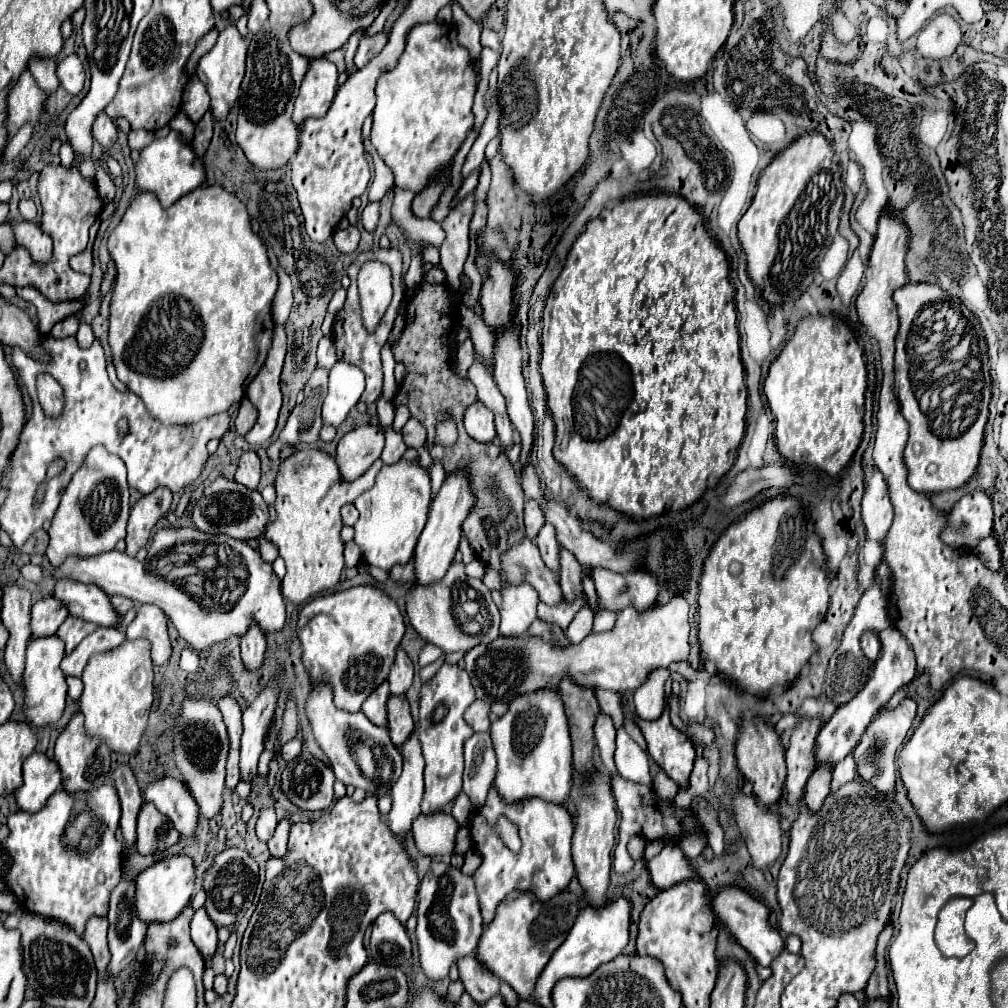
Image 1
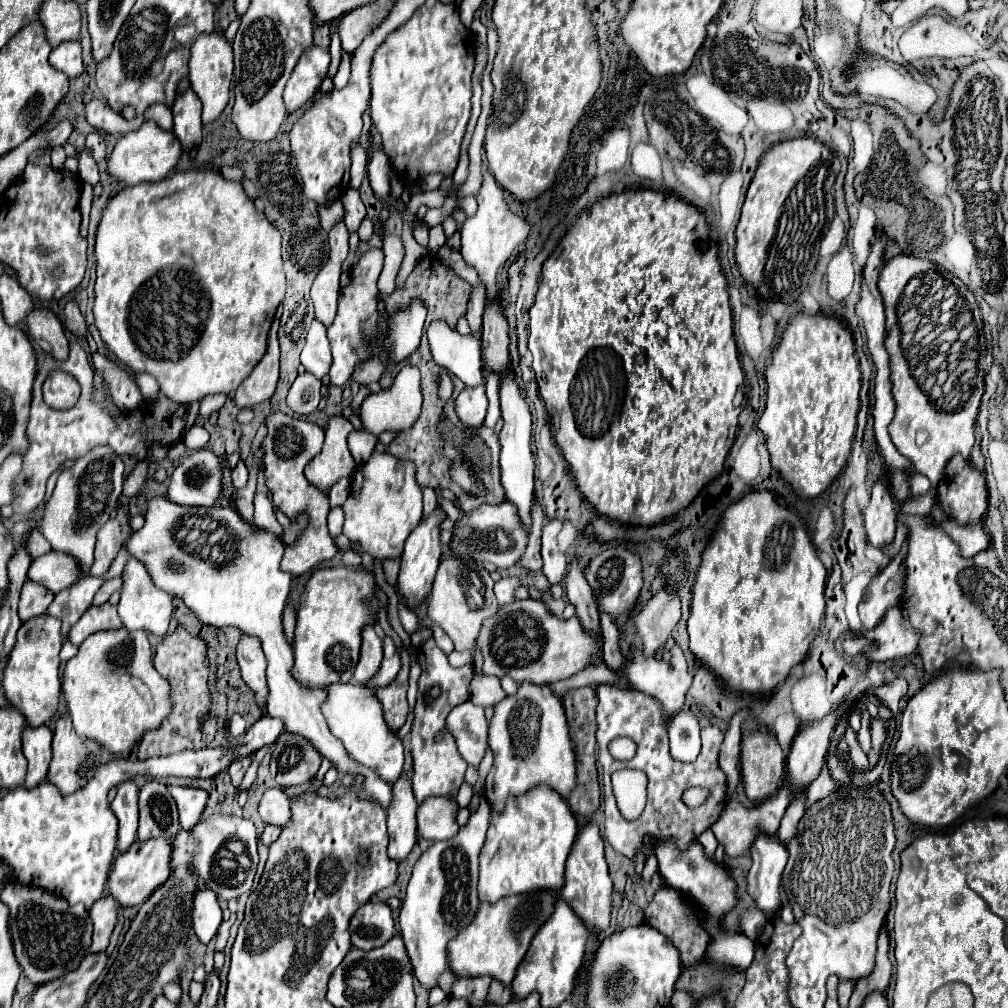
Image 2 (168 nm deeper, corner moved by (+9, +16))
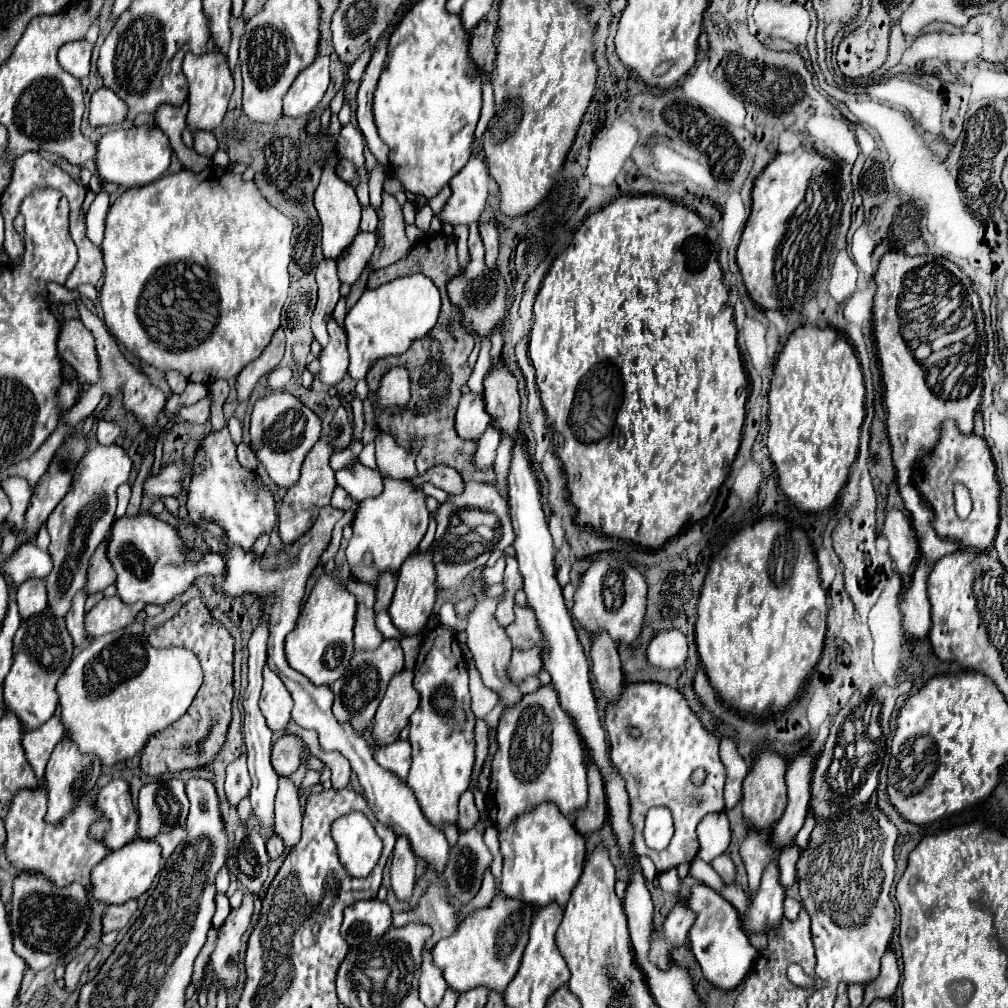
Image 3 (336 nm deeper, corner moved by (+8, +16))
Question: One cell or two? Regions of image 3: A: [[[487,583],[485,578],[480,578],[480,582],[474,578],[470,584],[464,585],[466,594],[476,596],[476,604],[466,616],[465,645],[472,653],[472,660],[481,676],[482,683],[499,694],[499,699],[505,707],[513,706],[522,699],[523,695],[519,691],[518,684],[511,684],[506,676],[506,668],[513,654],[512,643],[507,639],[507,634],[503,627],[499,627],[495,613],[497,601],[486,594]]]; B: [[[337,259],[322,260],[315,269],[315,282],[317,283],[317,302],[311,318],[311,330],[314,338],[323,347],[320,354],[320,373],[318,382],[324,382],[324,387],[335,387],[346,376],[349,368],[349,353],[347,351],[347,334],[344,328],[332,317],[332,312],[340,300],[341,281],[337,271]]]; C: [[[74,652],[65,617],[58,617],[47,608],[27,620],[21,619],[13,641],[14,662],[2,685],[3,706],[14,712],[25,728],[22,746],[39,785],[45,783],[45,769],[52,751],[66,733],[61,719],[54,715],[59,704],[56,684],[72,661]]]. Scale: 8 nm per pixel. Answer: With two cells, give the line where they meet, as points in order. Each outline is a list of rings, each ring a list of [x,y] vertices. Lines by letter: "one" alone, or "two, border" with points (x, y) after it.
A: one
B: two, border (331, 316), (326, 324), (328, 340), (325, 347)
C: two, border (53, 715), (37, 727), (25, 731)

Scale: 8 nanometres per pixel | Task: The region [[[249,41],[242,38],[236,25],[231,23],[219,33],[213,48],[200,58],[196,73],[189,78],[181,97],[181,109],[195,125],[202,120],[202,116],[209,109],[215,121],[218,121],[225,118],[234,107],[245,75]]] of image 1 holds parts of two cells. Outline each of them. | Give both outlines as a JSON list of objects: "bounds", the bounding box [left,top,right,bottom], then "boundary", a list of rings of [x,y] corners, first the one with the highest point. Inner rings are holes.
[{"bounds":[195,23,249,121],"boundary":[[[231,23],[219,33],[213,48],[208,50],[198,62],[195,74],[202,85],[205,86],[210,97],[210,110],[215,121],[225,118],[239,98],[242,79],[245,75],[249,41],[249,39],[242,38],[242,34],[237,30],[236,25]]]},{"bounds":[181,74,211,125],"boundary":[[[192,74],[187,84],[181,97],[181,109],[186,113],[186,117],[196,125],[210,109],[211,100],[196,74]]]}]

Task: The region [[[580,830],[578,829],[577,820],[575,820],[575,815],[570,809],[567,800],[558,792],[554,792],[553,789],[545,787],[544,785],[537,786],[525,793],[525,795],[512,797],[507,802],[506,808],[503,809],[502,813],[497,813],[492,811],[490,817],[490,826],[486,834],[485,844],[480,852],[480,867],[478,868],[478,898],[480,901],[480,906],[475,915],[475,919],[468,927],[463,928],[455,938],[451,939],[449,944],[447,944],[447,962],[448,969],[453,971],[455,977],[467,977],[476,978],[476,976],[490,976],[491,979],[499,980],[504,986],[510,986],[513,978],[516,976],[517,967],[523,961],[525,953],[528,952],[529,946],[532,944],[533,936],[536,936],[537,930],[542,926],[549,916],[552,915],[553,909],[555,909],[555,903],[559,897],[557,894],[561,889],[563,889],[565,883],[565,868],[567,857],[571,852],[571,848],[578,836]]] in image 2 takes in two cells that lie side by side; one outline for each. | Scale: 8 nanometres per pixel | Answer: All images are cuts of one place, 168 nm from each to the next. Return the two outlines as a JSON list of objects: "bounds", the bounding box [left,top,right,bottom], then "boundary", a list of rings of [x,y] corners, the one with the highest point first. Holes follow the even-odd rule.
[{"bounds":[479,785,579,903],"boundary":[[[541,785],[530,789],[525,795],[510,798],[502,813],[493,810],[490,817],[490,826],[479,858],[479,901],[495,903],[506,896],[522,895],[540,890],[558,893],[563,889],[567,857],[569,857],[579,832],[577,820],[575,820],[575,815],[567,800],[551,788]]]},{"bounds":[447,890,559,986],"boundary":[[[540,890],[522,895],[506,896],[498,902],[480,902],[475,919],[468,927],[463,928],[455,938],[447,944],[448,969],[453,971],[455,977],[476,978],[476,976],[490,976],[499,980],[504,986],[510,986],[516,976],[517,967],[523,961],[525,953],[532,944],[533,936],[555,909],[555,903],[559,894],[550,890]]]}]

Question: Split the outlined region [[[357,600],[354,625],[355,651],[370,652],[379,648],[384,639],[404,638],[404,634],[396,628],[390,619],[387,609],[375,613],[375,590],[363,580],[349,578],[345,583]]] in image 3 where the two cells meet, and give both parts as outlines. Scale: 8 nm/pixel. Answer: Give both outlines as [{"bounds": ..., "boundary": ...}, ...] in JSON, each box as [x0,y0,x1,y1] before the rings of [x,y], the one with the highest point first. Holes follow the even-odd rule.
[{"bounds":[345,578,385,652],"boundary":[[[349,578],[345,583],[357,600],[354,625],[355,651],[370,652],[379,648],[385,639],[375,626],[375,590],[363,580]]]},{"bounds":[375,609,405,641],"boundary":[[[382,609],[382,611],[375,613],[375,626],[379,629],[385,639],[396,639],[400,641],[405,636],[396,628],[392,619],[390,619],[387,609]]]}]

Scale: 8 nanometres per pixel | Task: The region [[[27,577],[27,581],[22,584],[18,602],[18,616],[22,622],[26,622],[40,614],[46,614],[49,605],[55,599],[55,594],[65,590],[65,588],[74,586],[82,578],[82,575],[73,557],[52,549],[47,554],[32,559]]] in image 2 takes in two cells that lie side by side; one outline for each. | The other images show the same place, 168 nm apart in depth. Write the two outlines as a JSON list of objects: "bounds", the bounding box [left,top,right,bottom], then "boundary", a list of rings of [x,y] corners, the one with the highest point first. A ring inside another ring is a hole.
[{"bounds":[27,549,82,594],"boundary":[[[52,549],[47,554],[32,559],[27,577],[57,594],[74,586],[82,575],[73,557]]]},{"bounds":[18,579,55,622],"boundary":[[[27,579],[22,584],[20,599],[18,602],[18,616],[22,622],[46,614],[55,594],[47,590],[42,584]]]}]

